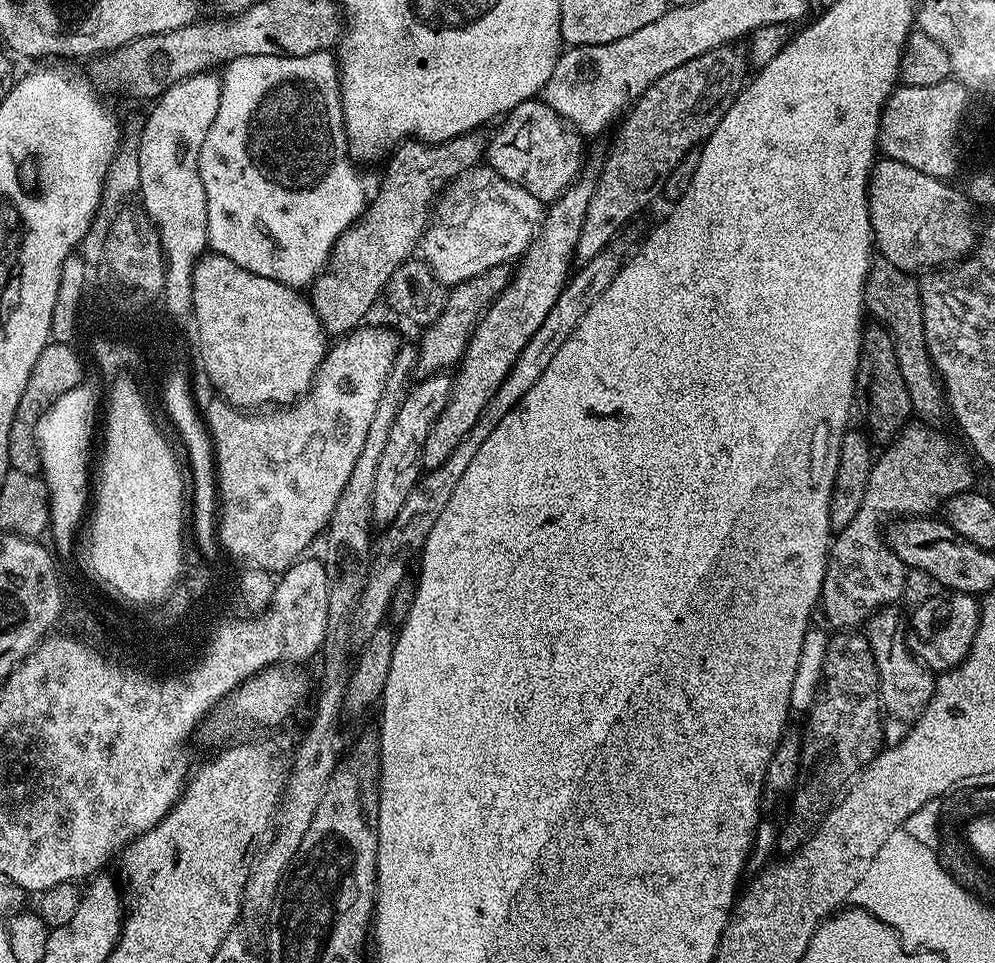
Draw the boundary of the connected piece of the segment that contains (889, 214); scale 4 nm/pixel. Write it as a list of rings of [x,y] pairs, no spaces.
[[[881,159],[868,181],[868,209],[879,255],[898,270],[913,274],[940,270],[973,255],[978,244],[977,209],[960,192],[947,179],[927,176],[897,160]]]

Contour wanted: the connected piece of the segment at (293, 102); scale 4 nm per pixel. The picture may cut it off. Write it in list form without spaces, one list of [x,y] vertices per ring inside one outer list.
[[[331,51],[315,52],[314,54],[306,54],[305,56],[247,56],[246,58],[238,58],[231,60],[229,64],[223,65],[222,79],[220,81],[221,98],[218,102],[218,114],[214,118],[214,122],[210,126],[210,130],[206,134],[206,142],[202,142],[202,150],[200,151],[200,177],[202,178],[202,186],[206,186],[206,210],[208,211],[208,248],[215,255],[230,258],[230,262],[234,262],[238,266],[242,266],[242,270],[250,270],[250,274],[262,274],[262,278],[274,278],[274,282],[282,282],[286,286],[297,290],[304,290],[311,285],[312,281],[324,271],[329,256],[332,255],[332,248],[336,244],[336,240],[341,234],[351,228],[357,220],[364,215],[366,207],[366,195],[364,196],[364,184],[360,181],[360,176],[356,173],[357,165],[354,163],[354,157],[348,147],[348,138],[342,134],[342,125],[344,123],[344,115],[342,114],[342,106],[340,105],[340,70],[338,60]]]

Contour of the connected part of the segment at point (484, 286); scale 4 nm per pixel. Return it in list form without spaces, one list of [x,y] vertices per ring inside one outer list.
[[[499,264],[466,282],[455,285],[449,291],[442,314],[423,329],[424,337],[418,341],[419,356],[414,371],[417,377],[435,376],[443,369],[440,368],[443,364],[459,365],[472,332],[476,329],[476,323],[480,321],[484,311],[495,302],[498,294],[506,290],[506,286],[512,281],[512,273],[513,269],[508,264]]]

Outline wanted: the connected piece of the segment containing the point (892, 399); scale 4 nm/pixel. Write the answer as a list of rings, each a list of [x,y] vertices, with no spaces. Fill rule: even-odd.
[[[877,324],[867,327],[864,331],[859,368],[856,371],[855,397],[857,415],[864,420],[868,432],[878,430],[880,434],[890,434],[890,432],[900,434],[913,413],[909,391],[906,390],[902,372],[898,369],[893,340],[888,332]]]

